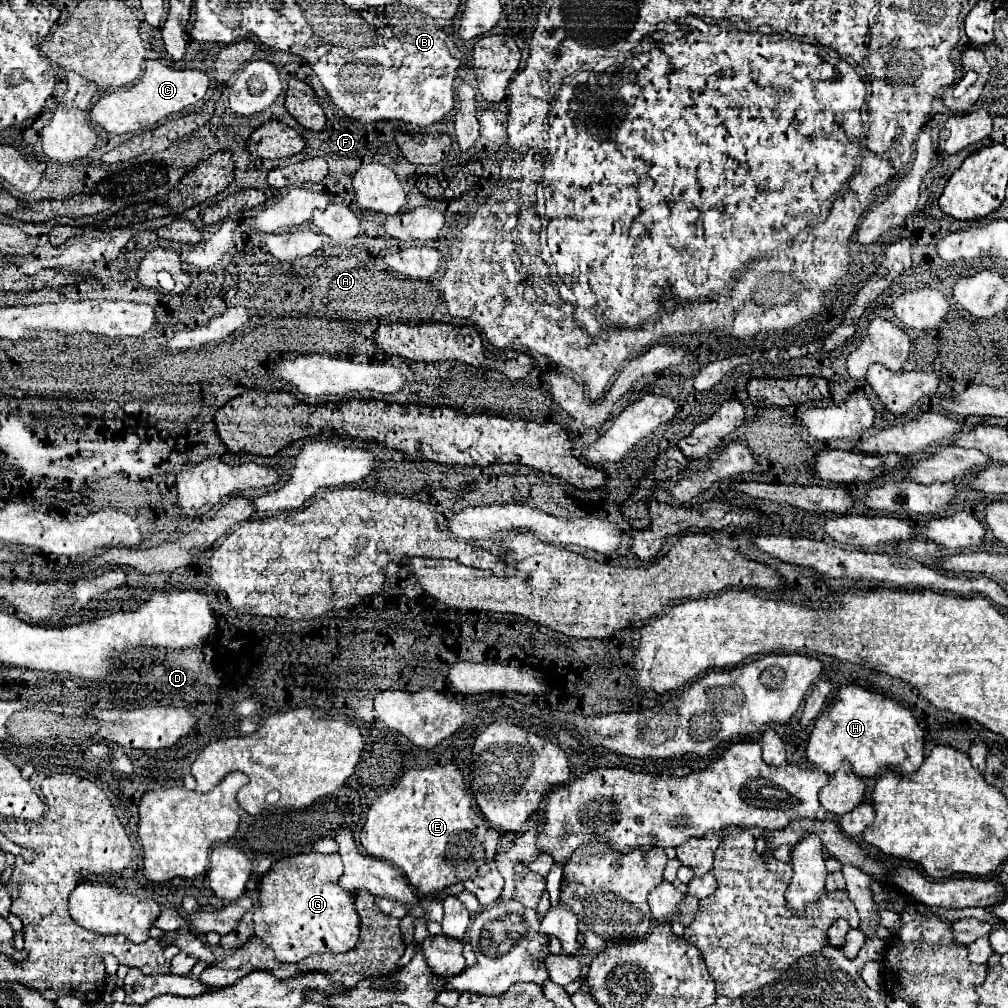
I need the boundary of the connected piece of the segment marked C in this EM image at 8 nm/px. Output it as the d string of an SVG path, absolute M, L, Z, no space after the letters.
M150 60L146 62L140 78L132 84L128 82L128 86L120 88L114 94L108 94L104 98L100 98L94 108L90 110L90 118L96 126L102 126L106 132L110 134L130 134L130 132L138 132L144 130L144 118L146 122L152 120L152 126L162 124L166 118L180 114L182 110L194 106L196 102L200 102L204 98L204 94L208 92L208 76L202 70L192 70L192 68L172 68L162 64L160 60Z

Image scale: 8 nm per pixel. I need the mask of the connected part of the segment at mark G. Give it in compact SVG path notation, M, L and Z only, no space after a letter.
M298 854L276 862L260 880L260 910L254 914L254 932L274 950L280 962L300 962L310 954L348 952L360 934L360 916L354 908L354 894L338 886L342 860L338 854Z

